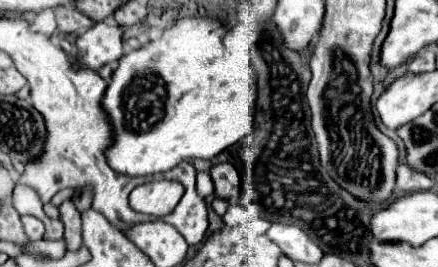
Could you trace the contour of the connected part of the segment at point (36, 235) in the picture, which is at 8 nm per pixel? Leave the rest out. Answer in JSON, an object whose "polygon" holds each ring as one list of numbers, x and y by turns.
{"polygon":[[25,215,21,216,21,220,23,220,23,226,25,226,25,234,27,234,31,240,41,240,41,238,43,238,45,226,43,226,37,218,33,218,31,215]]}

